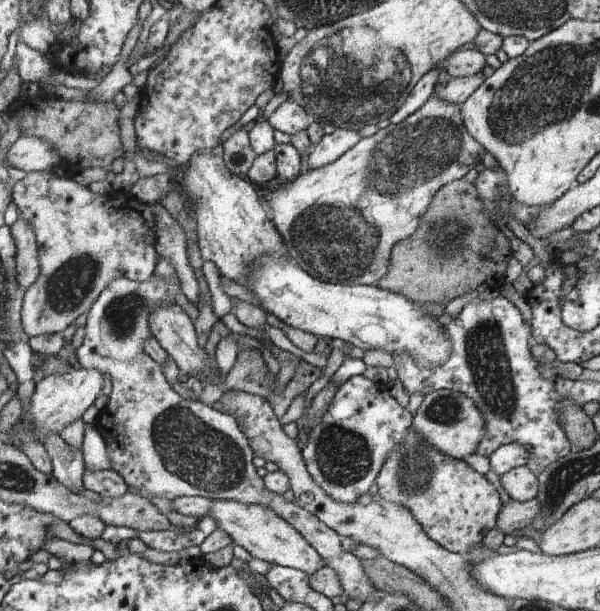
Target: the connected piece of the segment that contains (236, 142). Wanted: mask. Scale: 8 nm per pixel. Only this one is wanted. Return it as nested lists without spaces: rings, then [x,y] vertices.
[[[242,126],[235,130],[221,145],[227,168],[233,174],[247,175],[257,158],[250,144],[249,126]]]

